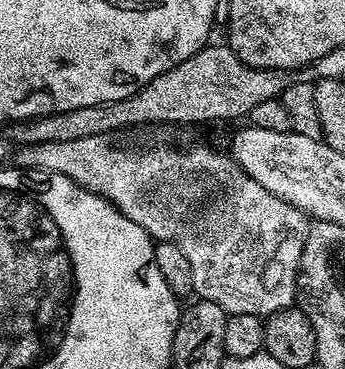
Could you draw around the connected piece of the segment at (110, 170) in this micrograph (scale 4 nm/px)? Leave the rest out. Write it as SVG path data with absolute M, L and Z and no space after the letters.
M90 137L89 139L77 139L69 143L45 143L44 145L28 145L20 148L18 164L27 171L42 171L44 174L60 173L77 183L82 189L93 191L101 195L106 201L111 201L137 227L141 227L156 242L168 241L177 247L181 247L185 259L189 259L189 268L193 270L194 296L204 301L217 303L228 315L257 315L264 319L272 317L277 311L292 308L297 301L297 290L295 287L295 277L299 274L299 264L301 263L301 251L305 247L305 239L309 228L309 218L297 207L293 207L283 197L273 195L261 187L255 179L242 169L235 158L226 152L218 153L215 149L206 149L203 145L195 145L192 149L147 149L144 153L134 153L131 149L114 149L110 145L107 137Z

